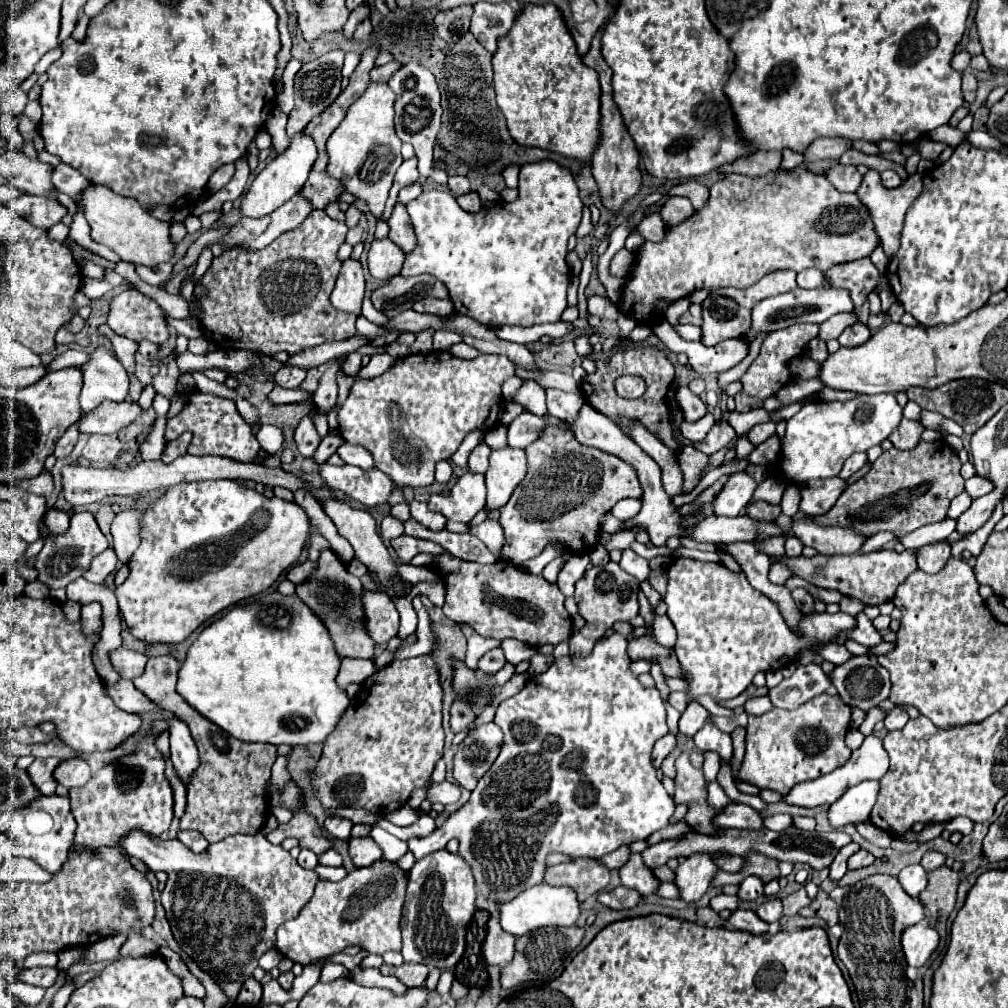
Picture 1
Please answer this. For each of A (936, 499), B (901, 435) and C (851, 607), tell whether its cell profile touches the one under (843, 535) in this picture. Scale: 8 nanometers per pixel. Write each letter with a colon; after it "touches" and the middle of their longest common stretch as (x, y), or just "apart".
A: touches (837, 527)
B: apart
C: apart

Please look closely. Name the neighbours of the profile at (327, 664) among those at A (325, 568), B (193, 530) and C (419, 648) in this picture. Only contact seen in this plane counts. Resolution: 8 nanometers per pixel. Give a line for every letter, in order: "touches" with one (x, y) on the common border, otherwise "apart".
A: touches (323, 624)
B: touches (249, 599)
C: apart

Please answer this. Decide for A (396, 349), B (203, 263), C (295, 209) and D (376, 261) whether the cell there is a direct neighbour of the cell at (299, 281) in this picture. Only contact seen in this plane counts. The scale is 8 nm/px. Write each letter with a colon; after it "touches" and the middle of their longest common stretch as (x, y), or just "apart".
A: apart
B: touches (206, 270)
C: touches (272, 240)
D: apart

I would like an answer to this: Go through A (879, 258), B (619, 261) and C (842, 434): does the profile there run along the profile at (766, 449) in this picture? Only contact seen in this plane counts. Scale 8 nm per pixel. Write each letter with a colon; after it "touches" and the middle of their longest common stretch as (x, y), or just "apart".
A: apart
B: apart
C: touches (778, 456)

